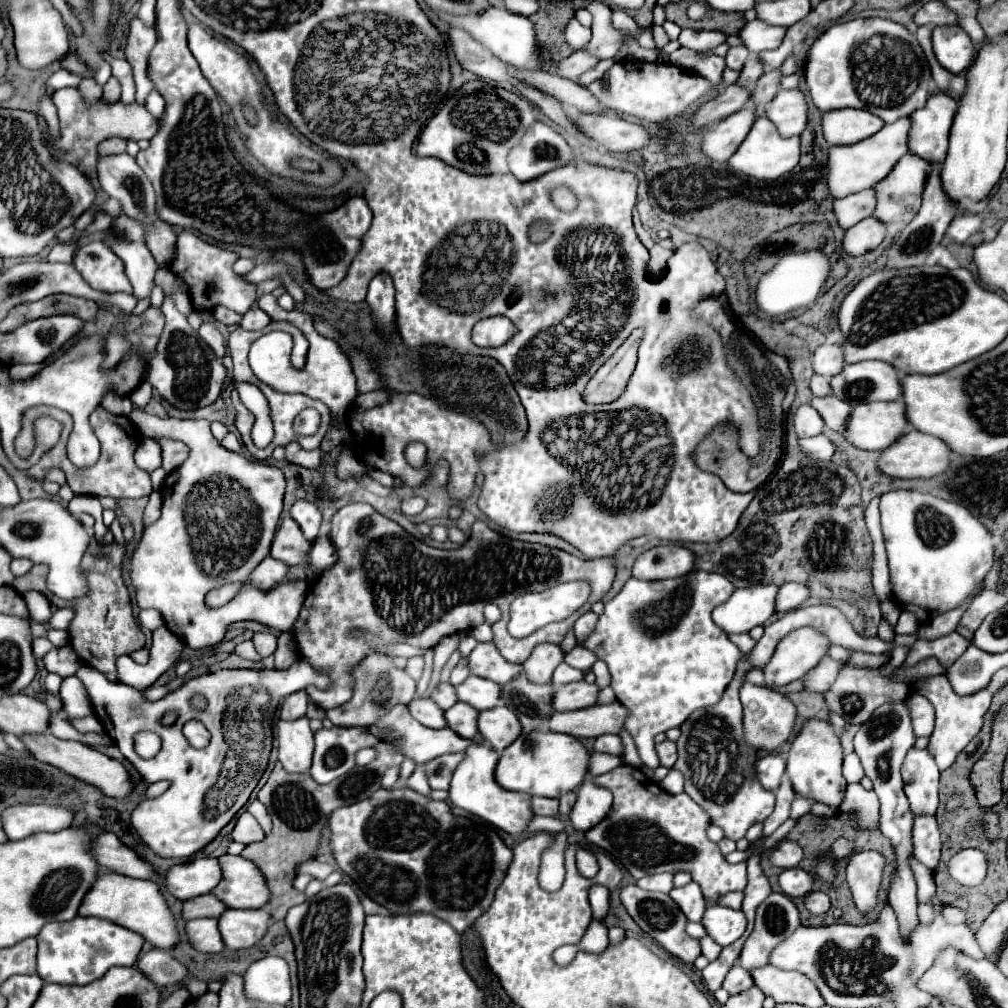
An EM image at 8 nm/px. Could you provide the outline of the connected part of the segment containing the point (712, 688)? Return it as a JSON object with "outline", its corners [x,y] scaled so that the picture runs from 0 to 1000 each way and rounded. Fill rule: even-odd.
{"outline":[[[687,566],[673,574],[661,576],[637,576],[623,574],[617,586],[601,598],[599,610],[595,610],[589,628],[579,636],[579,642],[589,646],[597,654],[607,670],[607,684],[611,693],[625,703],[621,713],[621,725],[627,729],[637,757],[651,763],[653,749],[649,745],[649,731],[667,721],[675,721],[687,705],[706,701],[716,691],[718,684],[728,672],[732,656],[738,650],[722,634],[722,630],[706,616],[708,602],[716,600],[728,588],[728,580],[712,568]]]}

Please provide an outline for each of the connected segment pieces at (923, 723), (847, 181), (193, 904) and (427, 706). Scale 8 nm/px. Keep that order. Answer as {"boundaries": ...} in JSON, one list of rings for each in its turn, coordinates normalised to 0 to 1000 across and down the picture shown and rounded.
{"boundaries":[[[[905,688],[901,691],[901,705],[905,713],[905,721],[909,731],[925,729],[927,725],[927,701],[923,701],[923,695],[911,688]]],[[[895,116],[889,122],[877,124],[869,134],[851,140],[847,144],[833,144],[823,146],[821,152],[821,186],[823,191],[833,197],[843,191],[851,191],[857,188],[867,186],[867,182],[873,182],[891,162],[891,158],[901,150],[901,130],[903,130],[903,116]]],[[[210,886],[206,888],[198,888],[192,892],[183,894],[183,902],[181,908],[183,912],[196,912],[196,910],[218,910],[220,904],[224,904],[226,900]]],[[[411,693],[405,699],[405,703],[407,703],[407,709],[423,721],[429,721],[429,723],[442,721],[440,705],[429,693]]]]}

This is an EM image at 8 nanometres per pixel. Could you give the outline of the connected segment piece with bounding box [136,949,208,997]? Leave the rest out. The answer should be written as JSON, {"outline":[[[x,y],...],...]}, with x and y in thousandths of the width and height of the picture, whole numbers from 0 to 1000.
{"outline":[[[149,941],[147,945],[143,945],[139,951],[137,951],[137,961],[147,967],[153,975],[157,975],[159,979],[163,977],[177,977],[177,975],[183,975],[183,979],[188,983],[190,989],[196,989],[196,987],[202,987],[204,985],[204,975],[198,973],[198,971],[190,971],[187,961],[177,953],[173,951],[167,943],[161,943],[161,941]]]}

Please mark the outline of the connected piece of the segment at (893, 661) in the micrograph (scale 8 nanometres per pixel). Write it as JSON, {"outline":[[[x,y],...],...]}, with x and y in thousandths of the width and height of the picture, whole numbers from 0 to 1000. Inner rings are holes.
{"outline":[[[891,641],[888,642],[884,647],[884,654],[882,655],[882,660],[875,663],[877,668],[884,668],[896,658],[899,650],[902,646],[902,642]]]}

